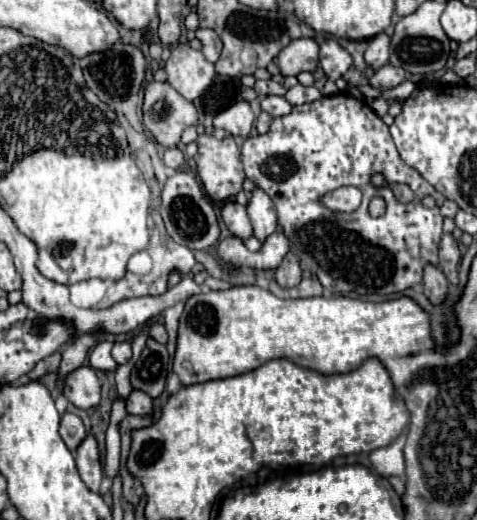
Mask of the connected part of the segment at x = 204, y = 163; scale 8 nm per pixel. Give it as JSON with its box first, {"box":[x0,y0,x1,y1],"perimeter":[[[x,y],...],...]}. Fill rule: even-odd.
{"box":[197,135,245,203],"perimeter":[[[199,135],[197,147],[197,173],[213,201],[225,203],[243,191],[245,171],[241,165],[241,151],[231,135],[221,141],[209,135]]]}

